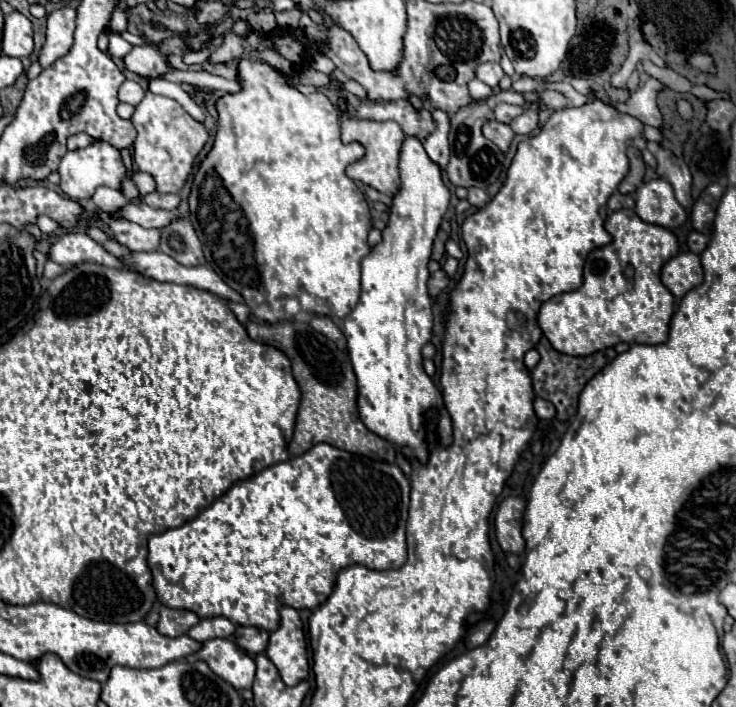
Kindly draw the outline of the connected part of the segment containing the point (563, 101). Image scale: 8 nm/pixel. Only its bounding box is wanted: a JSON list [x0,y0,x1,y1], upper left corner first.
[541,91,569,109]

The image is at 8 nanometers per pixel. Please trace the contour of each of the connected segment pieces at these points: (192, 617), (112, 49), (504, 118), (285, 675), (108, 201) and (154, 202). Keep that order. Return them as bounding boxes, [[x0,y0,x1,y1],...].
[[157,605,199,637],[109,35,133,57],[495,103,525,125],[265,607,309,687],[93,187,125,215],[143,193,179,211]]

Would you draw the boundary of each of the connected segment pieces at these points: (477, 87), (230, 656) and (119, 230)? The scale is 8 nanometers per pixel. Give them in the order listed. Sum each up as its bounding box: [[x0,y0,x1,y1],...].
[[469,79,493,101],[187,639,255,689],[111,219,159,251]]

